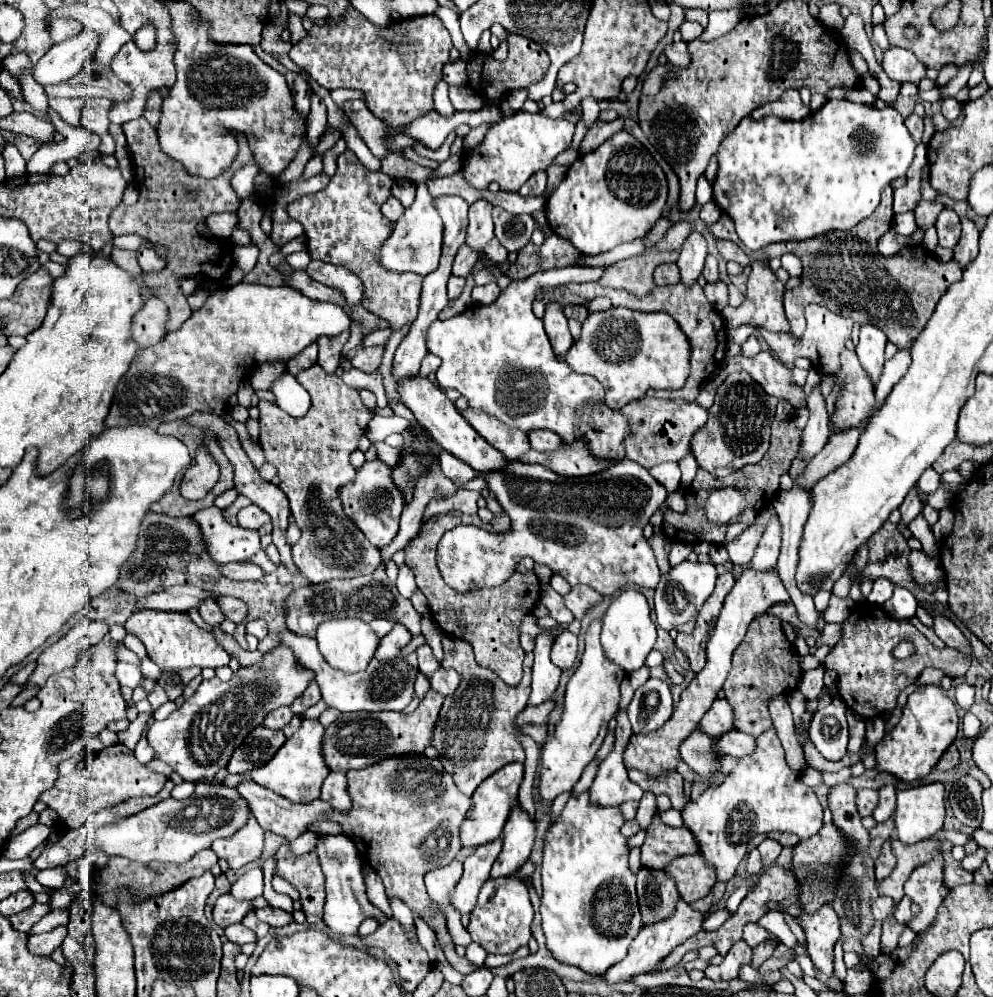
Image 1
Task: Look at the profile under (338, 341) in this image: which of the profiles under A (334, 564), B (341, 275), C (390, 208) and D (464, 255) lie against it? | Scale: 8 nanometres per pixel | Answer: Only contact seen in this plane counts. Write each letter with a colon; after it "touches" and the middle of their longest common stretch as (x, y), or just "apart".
A: touches (324, 368)
B: apart
C: apart
D: apart

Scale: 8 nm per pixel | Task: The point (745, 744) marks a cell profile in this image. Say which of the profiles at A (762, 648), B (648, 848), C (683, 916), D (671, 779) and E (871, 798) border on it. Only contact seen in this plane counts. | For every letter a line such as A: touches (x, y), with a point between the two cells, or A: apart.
A: touches (745, 733)
B: apart
C: apart
D: apart
E: apart

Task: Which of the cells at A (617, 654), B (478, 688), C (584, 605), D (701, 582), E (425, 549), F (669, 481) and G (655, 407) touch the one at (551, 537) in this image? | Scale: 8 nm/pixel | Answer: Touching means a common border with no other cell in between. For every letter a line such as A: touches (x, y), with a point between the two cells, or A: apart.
A: touches (626, 587)
B: apart
C: touches (589, 587)
D: touches (658, 581)
E: touches (487, 531)
F: touches (658, 482)
G: touches (637, 463)

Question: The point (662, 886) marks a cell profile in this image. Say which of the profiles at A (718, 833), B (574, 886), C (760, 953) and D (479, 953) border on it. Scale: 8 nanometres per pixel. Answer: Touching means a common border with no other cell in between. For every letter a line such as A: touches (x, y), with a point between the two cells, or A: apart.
A: apart
B: touches (637, 901)
C: apart
D: apart

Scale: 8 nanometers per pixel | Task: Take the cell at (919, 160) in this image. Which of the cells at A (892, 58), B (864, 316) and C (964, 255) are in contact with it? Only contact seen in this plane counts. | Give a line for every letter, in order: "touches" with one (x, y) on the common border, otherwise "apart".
A: apart
B: touches (892, 203)
C: apart

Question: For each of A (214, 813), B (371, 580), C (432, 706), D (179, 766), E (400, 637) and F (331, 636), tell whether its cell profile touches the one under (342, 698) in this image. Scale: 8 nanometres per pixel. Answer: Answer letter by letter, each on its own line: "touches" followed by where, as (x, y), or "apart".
A: apart
B: touches (300, 634)
C: touches (372, 711)
D: touches (297, 660)
E: touches (385, 659)
F: touches (336, 667)

